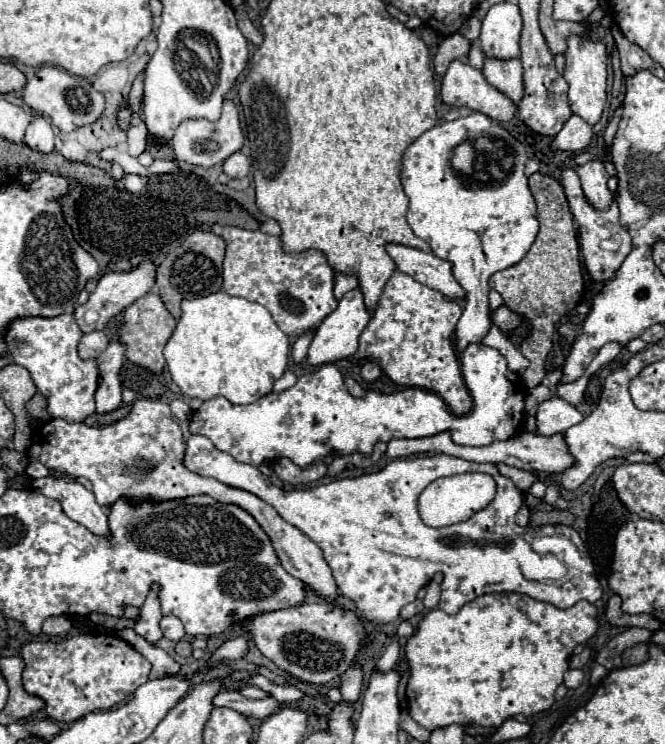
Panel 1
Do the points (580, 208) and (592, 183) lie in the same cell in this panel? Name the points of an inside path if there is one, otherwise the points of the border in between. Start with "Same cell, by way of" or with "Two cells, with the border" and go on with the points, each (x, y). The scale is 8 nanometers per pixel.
Two cells, with the border (576, 170), (585, 193), (585, 198), (589, 204), (592, 204), (599, 210), (604, 210), (611, 205), (612, 197)

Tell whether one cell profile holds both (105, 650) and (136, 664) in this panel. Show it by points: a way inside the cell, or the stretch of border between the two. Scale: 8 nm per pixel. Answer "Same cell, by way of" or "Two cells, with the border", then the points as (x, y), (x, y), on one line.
Same cell, by way of (133, 657)

